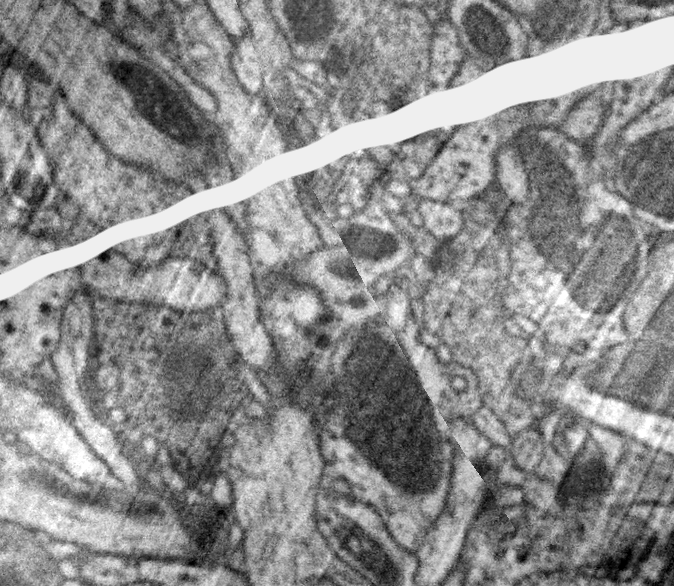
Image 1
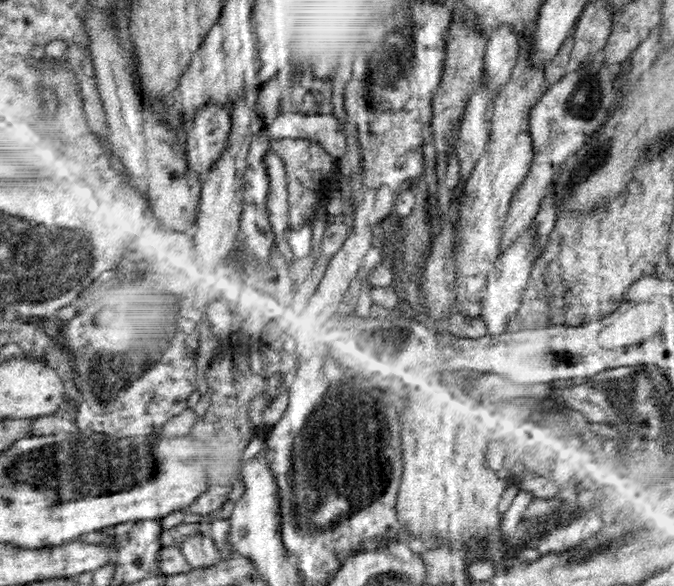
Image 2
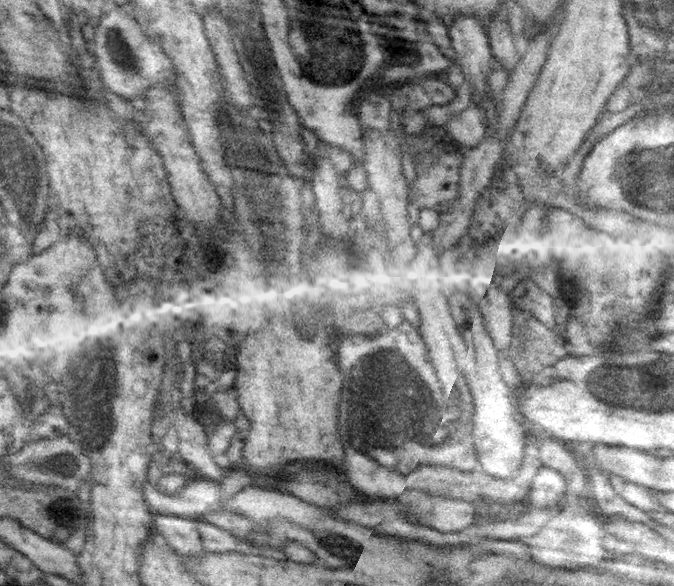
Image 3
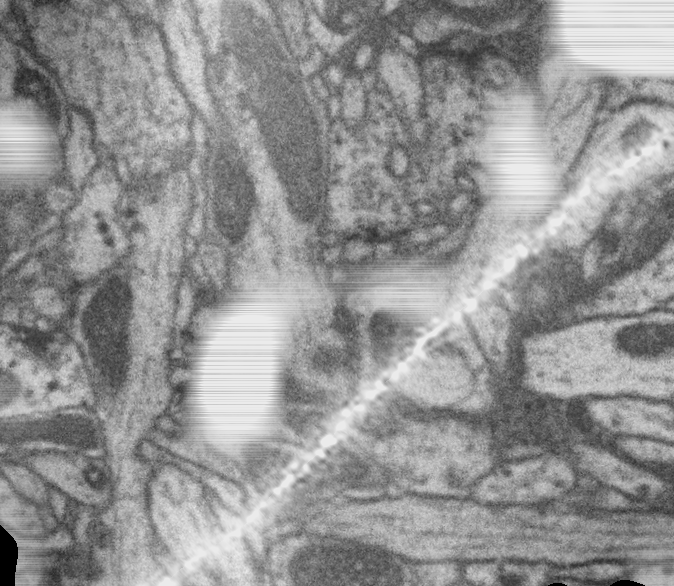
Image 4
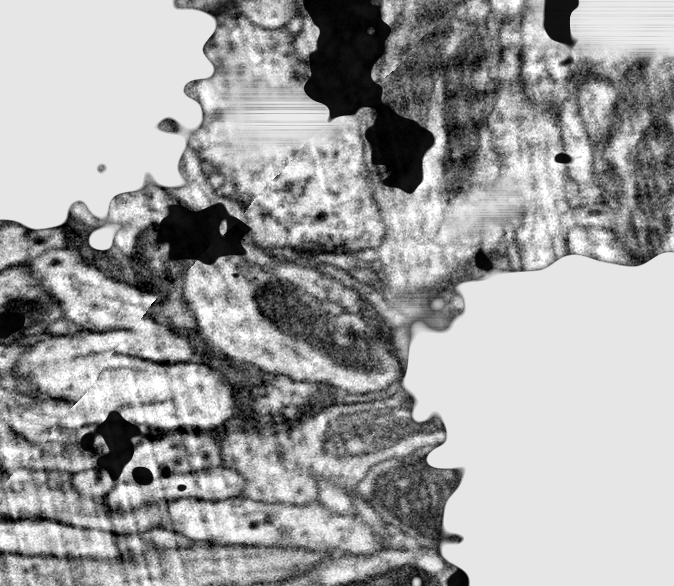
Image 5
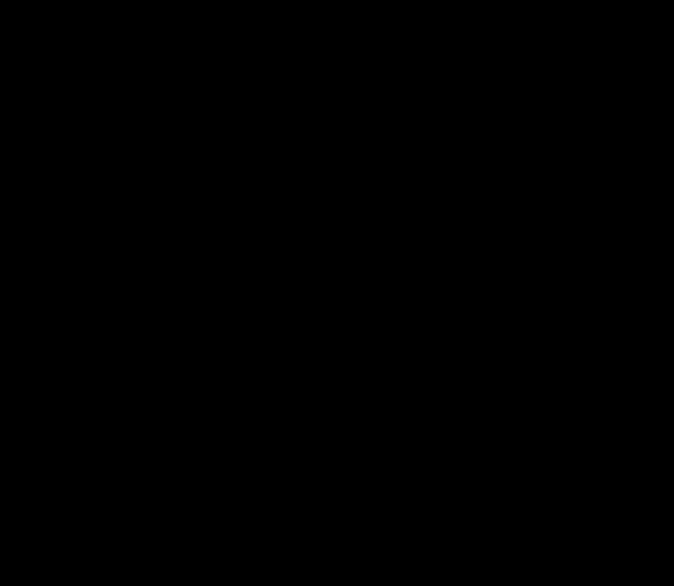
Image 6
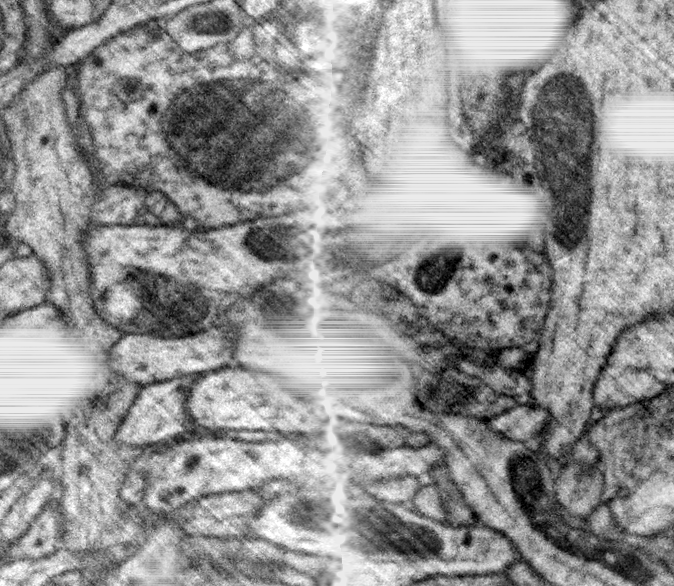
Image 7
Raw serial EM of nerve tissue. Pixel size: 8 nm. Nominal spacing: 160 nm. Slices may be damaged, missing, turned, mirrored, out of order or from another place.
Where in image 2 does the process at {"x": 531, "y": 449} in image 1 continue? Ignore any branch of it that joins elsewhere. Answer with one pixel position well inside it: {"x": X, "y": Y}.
{"x": 199, "y": 551}

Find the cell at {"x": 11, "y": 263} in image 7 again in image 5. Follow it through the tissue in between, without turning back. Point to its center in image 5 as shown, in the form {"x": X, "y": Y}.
{"x": 14, "y": 243}

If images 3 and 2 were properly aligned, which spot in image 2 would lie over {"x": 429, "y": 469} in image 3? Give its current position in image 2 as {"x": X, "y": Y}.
{"x": 329, "y": 533}

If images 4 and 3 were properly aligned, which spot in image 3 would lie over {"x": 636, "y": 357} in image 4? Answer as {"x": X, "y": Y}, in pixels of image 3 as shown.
{"x": 617, "y": 398}

